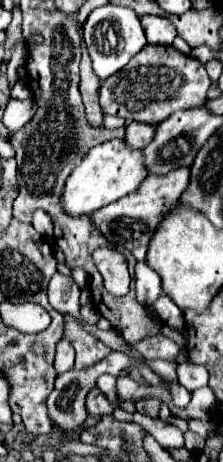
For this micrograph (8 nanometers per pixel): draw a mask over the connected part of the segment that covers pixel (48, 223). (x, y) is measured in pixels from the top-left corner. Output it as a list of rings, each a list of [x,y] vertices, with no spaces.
[[[36,210],[32,224],[44,238],[52,238],[52,220],[42,210]]]

